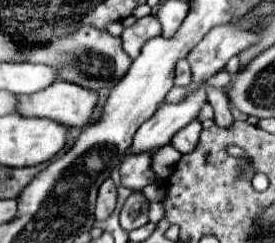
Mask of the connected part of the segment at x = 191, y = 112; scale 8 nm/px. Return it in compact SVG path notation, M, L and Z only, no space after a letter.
M200 86L194 94L190 94L184 102L180 104L164 104L162 108L156 110L156 114L146 120L136 136L132 146L128 148L126 154L144 154L150 150L158 150L164 144L170 144L172 136L186 126L190 120L196 118L200 112L200 106L206 102L204 98L204 86Z

